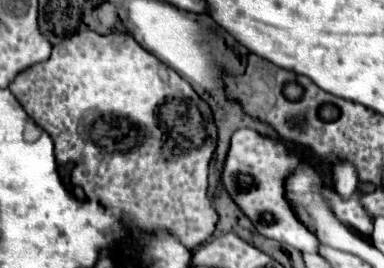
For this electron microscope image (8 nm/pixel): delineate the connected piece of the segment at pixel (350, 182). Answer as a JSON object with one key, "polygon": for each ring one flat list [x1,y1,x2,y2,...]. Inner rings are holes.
{"polygon":[[349,162,336,164,332,167,332,176,337,193,343,199,348,199,356,190,358,184,358,176,354,166]]}

